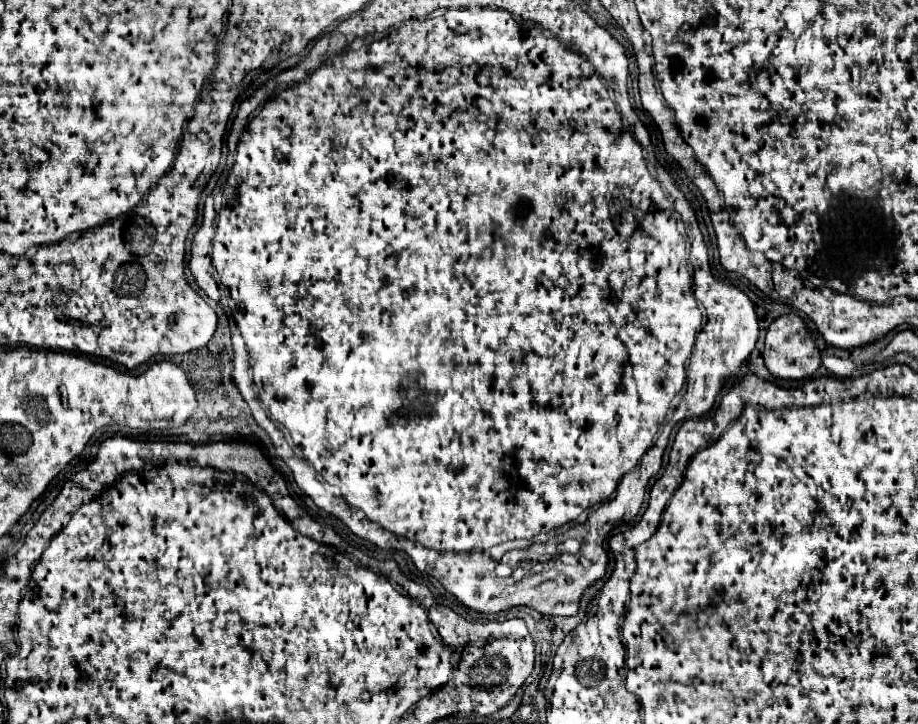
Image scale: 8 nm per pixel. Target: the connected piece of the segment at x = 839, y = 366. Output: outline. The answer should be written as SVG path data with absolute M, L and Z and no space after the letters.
M823 356L822 364L835 376L849 376L855 370L855 364L850 359L841 359L835 356Z

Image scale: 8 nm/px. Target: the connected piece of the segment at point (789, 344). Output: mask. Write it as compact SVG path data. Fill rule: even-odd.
M783 314L779 318L775 318L771 322L771 326L767 328L767 338L765 338L765 366L769 368L769 372L777 378L785 378L785 380L801 380L801 378L809 378L813 376L819 366L821 366L821 352L815 344L813 334L807 330L805 322L795 314Z

